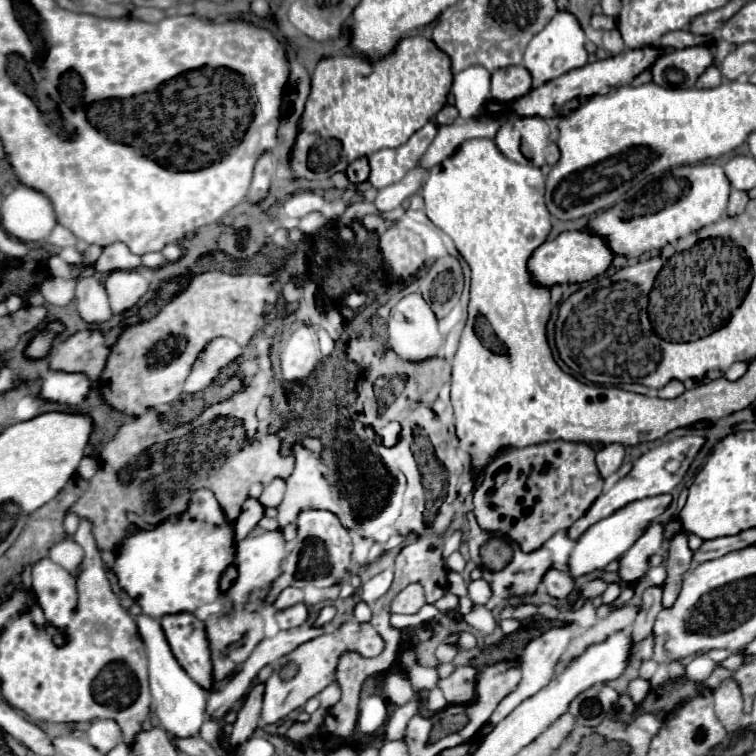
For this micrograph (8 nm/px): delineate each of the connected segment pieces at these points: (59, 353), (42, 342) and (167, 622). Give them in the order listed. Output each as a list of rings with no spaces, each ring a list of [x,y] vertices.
[[[84,329],[62,341],[54,353],[48,357],[50,367],[58,371],[80,371],[92,379],[92,385],[98,385],[100,373],[106,365],[108,345],[100,329]]]
[[[50,323],[44,333],[36,335],[36,337],[30,341],[30,345],[26,347],[26,355],[28,355],[28,357],[34,357],[34,359],[44,357],[44,355],[48,353],[50,345],[52,345],[54,335],[58,335],[62,329],[64,329],[64,327],[62,327],[60,323]]]
[[[192,613],[162,617],[162,629],[182,669],[204,689],[212,685],[212,665],[204,623]]]

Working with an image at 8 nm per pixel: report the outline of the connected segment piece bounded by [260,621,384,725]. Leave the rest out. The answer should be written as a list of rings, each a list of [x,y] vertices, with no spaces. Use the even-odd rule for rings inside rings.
[[[350,621],[344,623],[340,629],[336,629],[334,633],[326,633],[322,637],[316,637],[314,641],[306,641],[302,643],[298,649],[294,649],[290,655],[286,655],[288,661],[292,661],[296,665],[296,673],[292,679],[284,681],[278,671],[274,671],[270,675],[270,679],[266,681],[266,689],[264,689],[264,703],[262,703],[262,713],[260,719],[264,725],[276,723],[280,719],[284,719],[286,715],[290,715],[292,711],[300,709],[310,697],[318,695],[324,687],[328,687],[334,681],[334,673],[336,673],[336,665],[338,665],[338,657],[344,651],[358,651],[364,657],[376,657],[378,653],[382,653],[384,649],[384,641],[378,635],[378,631],[370,625],[370,623],[358,623],[358,621]]]

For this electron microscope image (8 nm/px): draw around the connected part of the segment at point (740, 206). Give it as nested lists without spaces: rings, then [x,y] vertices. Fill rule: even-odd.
[[[734,189],[734,191],[730,193],[730,201],[728,201],[728,213],[730,213],[730,215],[740,215],[740,213],[746,209],[748,201],[750,201],[748,193],[742,193],[742,191]]]

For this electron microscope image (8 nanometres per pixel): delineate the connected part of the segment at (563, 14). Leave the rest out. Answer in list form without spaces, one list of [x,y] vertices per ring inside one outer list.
[[[558,11],[552,21],[528,43],[528,49],[524,53],[524,67],[530,71],[532,79],[534,79],[534,85],[544,85],[546,81],[550,79],[556,79],[572,69],[578,69],[578,67],[584,67],[588,63],[588,53],[584,49],[584,41],[586,41],[586,35],[584,31],[580,29],[576,17],[568,11]]]

